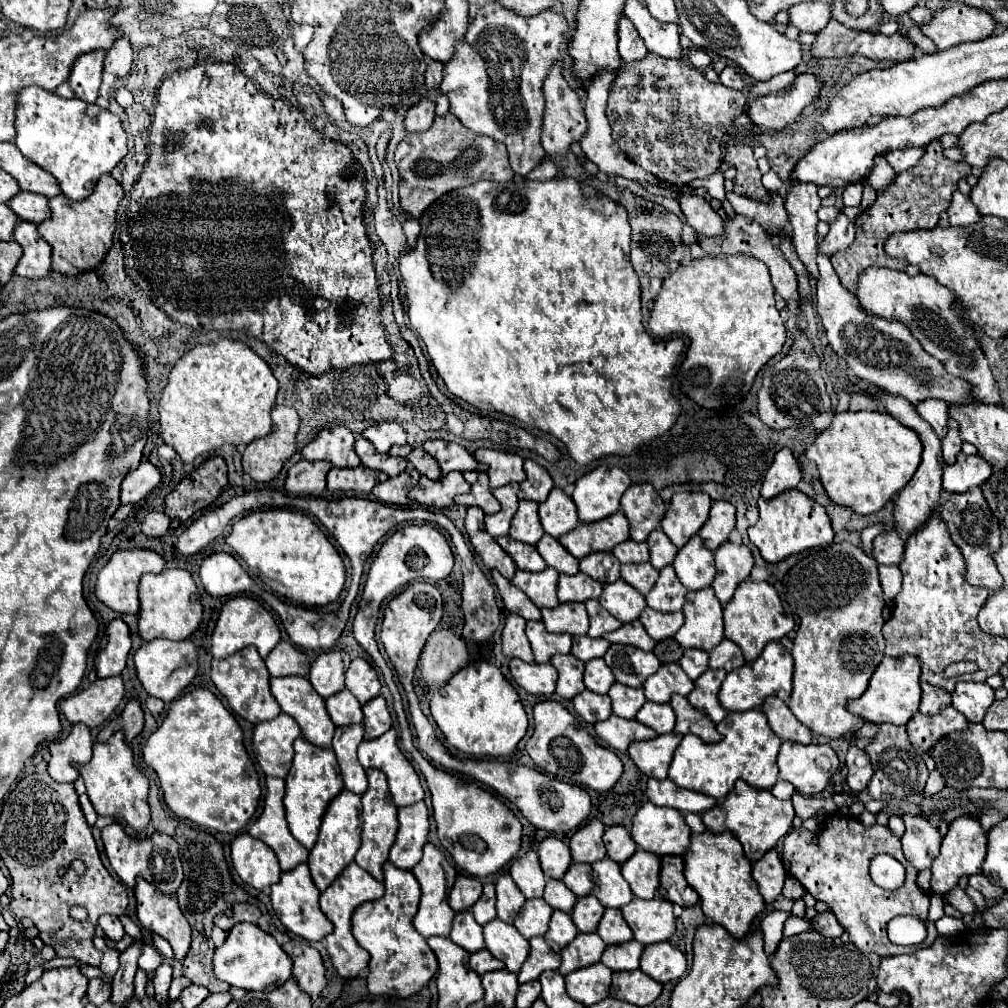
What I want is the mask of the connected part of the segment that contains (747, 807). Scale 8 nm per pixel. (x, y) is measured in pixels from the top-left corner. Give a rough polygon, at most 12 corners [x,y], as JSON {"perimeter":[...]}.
{"perimeter":[[736,781],[702,815],[758,861],[792,829],[794,807]]}

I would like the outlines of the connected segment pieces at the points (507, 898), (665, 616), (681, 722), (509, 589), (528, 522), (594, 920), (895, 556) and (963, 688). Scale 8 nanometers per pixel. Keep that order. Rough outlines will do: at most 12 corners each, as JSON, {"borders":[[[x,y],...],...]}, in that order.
{"borders":[[[508,873],[496,881],[498,919],[512,923],[524,895]],[[646,607],[640,621],[654,641],[674,637],[684,625],[682,611]],[[686,697],[670,701],[674,731],[694,733],[704,743],[718,743],[716,723],[694,709]],[[492,571],[504,607],[522,615],[526,621],[540,621],[540,609],[504,579]],[[520,501],[510,537],[536,545],[544,529],[538,503]],[[594,895],[578,897],[572,921],[594,933],[604,907]],[[882,531],[872,543],[880,565],[900,565],[904,541],[896,531]],[[958,683],[952,707],[970,723],[982,723],[994,701],[986,683]]]}

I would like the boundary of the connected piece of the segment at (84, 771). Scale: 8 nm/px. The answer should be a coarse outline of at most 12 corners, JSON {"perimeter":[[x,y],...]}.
{"perimeter":[[122,733],[78,767],[94,811],[144,831],[148,779]]}

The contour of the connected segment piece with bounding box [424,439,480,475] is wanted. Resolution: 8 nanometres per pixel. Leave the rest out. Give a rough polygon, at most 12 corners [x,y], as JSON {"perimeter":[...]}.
{"perimeter":[[442,439],[424,443],[442,475],[478,471],[480,463],[460,445]]}

